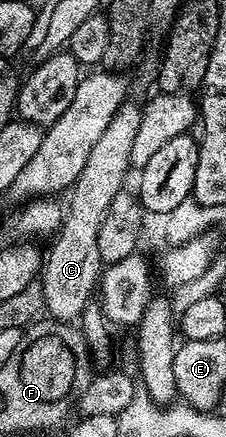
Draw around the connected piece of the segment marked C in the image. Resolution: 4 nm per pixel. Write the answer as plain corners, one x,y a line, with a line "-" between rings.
127,99
91,149
87,163
69,190
69,206
63,209
61,227
52,238
53,246
44,254
39,284
45,300
44,312
52,320
73,323
80,318
85,305
98,288
103,262
99,255
99,223
107,207
124,188
125,173
130,170
131,149
142,123
142,106

